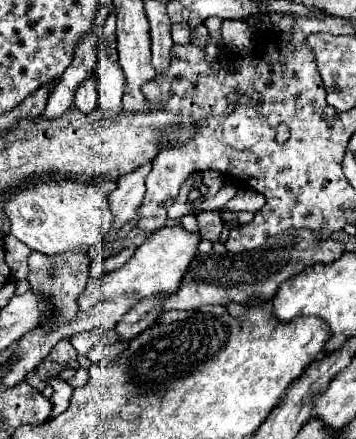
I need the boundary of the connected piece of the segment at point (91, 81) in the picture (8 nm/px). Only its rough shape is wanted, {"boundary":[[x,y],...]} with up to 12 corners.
{"boundary":[[91,74],[75,92],[73,106],[93,112],[97,100],[97,80]]}

